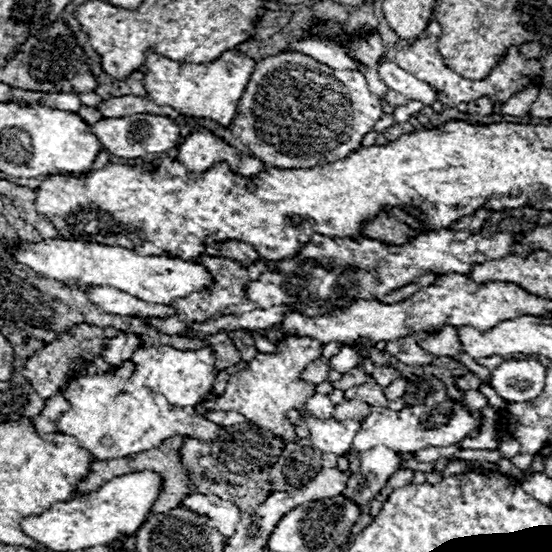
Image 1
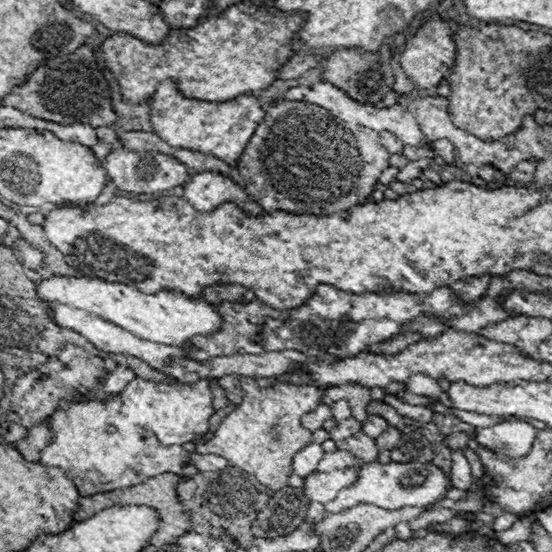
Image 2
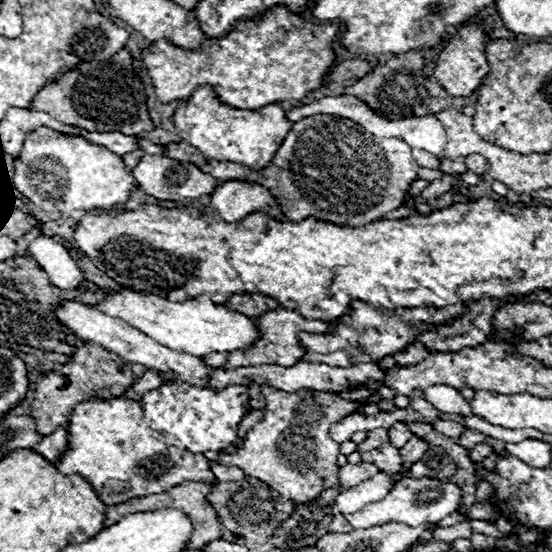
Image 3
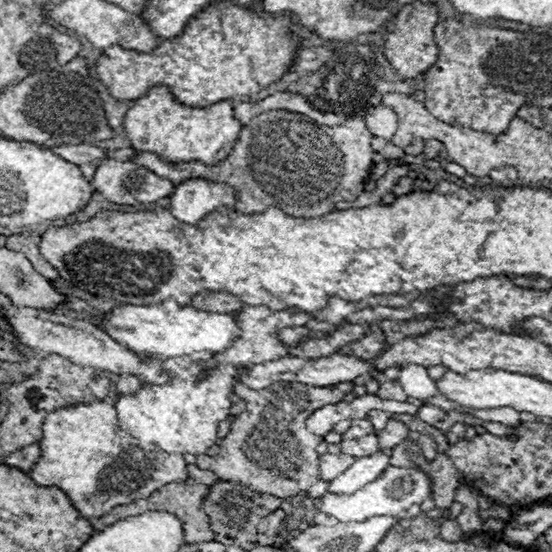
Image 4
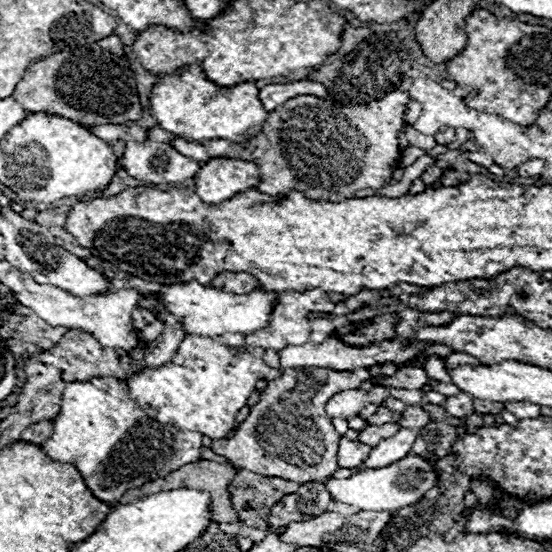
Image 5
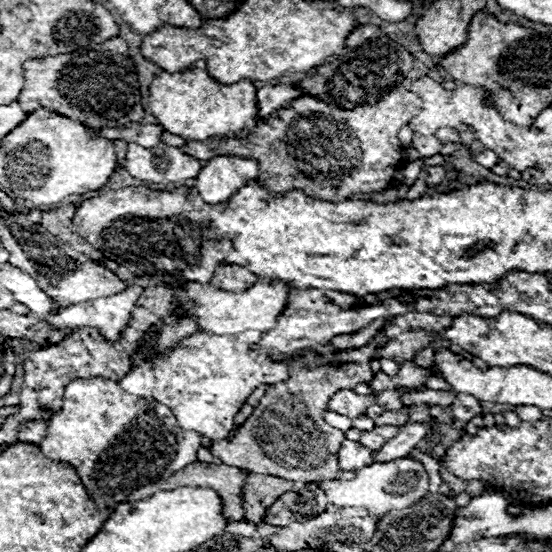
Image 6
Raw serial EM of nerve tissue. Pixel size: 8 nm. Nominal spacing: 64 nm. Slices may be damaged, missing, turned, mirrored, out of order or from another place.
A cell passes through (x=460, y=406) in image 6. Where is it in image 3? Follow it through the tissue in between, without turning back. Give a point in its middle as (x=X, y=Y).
(x=453, y=430)

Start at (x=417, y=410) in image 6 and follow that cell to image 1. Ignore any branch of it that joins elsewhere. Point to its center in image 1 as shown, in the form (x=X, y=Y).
(x=395, y=391)

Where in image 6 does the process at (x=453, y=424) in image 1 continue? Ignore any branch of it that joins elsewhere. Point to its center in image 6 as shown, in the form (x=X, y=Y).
(x=380, y=488)

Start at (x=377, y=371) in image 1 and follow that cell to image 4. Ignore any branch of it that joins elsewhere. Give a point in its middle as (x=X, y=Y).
(x=379, y=419)

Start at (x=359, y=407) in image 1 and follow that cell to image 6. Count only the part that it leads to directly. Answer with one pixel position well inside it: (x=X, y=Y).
(x=352, y=457)

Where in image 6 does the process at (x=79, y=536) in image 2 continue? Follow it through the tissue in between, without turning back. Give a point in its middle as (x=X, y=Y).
(x=154, y=532)

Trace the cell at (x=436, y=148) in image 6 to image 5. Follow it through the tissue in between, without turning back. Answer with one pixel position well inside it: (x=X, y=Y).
(x=415, y=138)

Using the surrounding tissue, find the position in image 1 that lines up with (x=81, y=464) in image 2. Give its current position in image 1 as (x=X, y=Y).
(x=94, y=432)

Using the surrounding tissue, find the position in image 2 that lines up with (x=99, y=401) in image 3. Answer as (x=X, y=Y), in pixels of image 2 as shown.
(x=75, y=395)

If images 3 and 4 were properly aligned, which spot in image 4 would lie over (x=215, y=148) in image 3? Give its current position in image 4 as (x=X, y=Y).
(x=169, y=150)

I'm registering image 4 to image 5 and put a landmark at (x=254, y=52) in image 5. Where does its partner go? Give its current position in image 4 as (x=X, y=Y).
(x=225, y=70)

